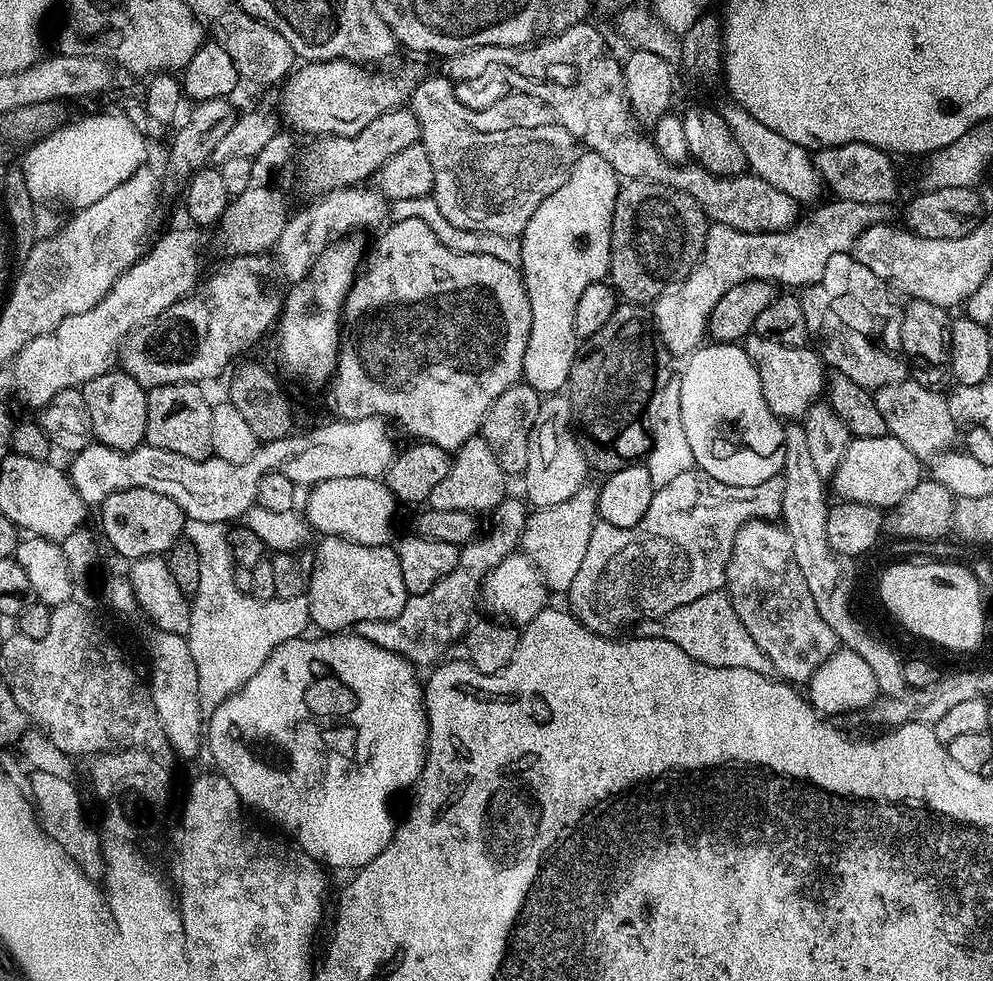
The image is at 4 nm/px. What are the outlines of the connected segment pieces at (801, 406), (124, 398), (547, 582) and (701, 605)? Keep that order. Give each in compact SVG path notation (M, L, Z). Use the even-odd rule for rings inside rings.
M759 334L745 336L742 347L752 365L758 370L766 406L770 406L770 410L775 416L781 418L803 417L808 407L821 399L826 388L826 368L821 357L817 353L815 356L811 352L811 347L786 348L777 340Z
M108 372L83 389L86 410L90 414L92 434L97 445L116 454L135 451L145 443L148 434L149 393L127 373Z
M581 488L575 498L558 506L533 511L524 521L518 548L528 555L527 563L538 573L545 589L567 593L574 582L574 574L578 574L582 566L582 558L586 558L594 523L594 505L598 500L597 493L591 492L590 488Z
M713 594L698 598L695 606L683 609L680 618L680 628L684 633L678 636L679 643L709 670L735 670L740 674L767 678L773 675L772 663L762 654L758 642L746 634L746 626L742 626L738 614L734 614L727 595Z

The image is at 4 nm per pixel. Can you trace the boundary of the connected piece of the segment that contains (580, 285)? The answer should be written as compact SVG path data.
M592 151L577 155L572 165L570 178L562 182L559 190L554 190L526 226L519 238L522 250L522 262L519 269L524 277L524 285L530 298L532 311L532 336L528 339L528 352L524 356L523 379L535 392L547 394L556 392L569 383L572 367L576 365L578 351L575 332L575 311L579 299L586 288L603 281L609 275L611 266L611 226L615 212L615 199L621 187L621 181L604 157Z

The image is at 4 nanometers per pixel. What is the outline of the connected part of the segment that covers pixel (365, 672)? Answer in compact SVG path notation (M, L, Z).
M324 634L319 637L321 640L301 638L287 640L286 643L278 645L269 654L267 662L246 683L241 684L237 691L226 697L218 706L218 710L214 710L214 714L206 720L207 751L208 748L212 751L217 769L231 771L233 781L238 785L236 793L239 794L241 801L249 809L252 807L265 812L264 816L268 820L274 818L282 827L287 825L295 831L305 848L308 848L309 852L315 852L321 864L329 869L359 870L387 850L397 835L396 824L392 821L392 795L402 791L403 788L411 789L415 785L424 773L424 765L430 756L428 709L425 707L425 689L422 687L422 680L420 684L419 678L416 677L417 669L391 647L383 648L382 645L375 644L364 636L352 635L356 634Z

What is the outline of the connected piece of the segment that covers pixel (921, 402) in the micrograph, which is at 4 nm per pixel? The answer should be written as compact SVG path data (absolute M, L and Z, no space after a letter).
M911 378L881 389L877 395L877 405L889 435L902 442L919 460L926 460L942 453L954 442L958 425L950 414L947 399L943 395L930 392Z

